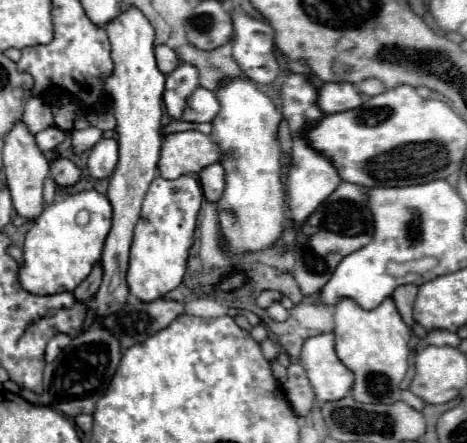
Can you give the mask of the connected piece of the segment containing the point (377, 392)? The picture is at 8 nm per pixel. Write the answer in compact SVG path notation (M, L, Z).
M344 298L336 304L336 354L354 374L352 398L364 404L394 404L400 400L400 382L408 372L410 328L402 322L392 298L386 298L378 308L366 312L354 300Z

